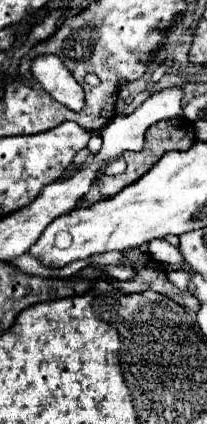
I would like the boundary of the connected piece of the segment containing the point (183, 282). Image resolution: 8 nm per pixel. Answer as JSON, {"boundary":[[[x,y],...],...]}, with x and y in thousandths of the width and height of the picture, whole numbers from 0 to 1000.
{"boundary":[[[841,637],[841,642],[821,642],[812,646],[812,660],[831,660],[831,670],[850,675],[850,679],[870,679],[870,684],[899,684],[899,675],[908,675],[908,642],[879,642],[879,637]]]}

